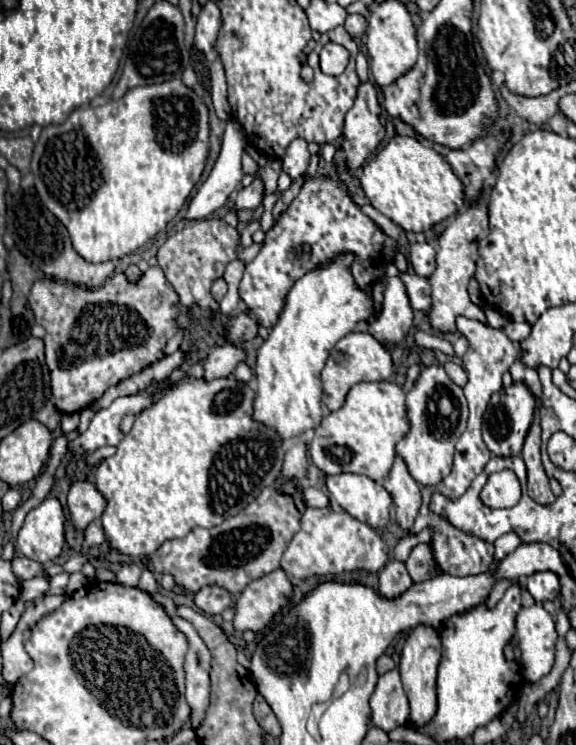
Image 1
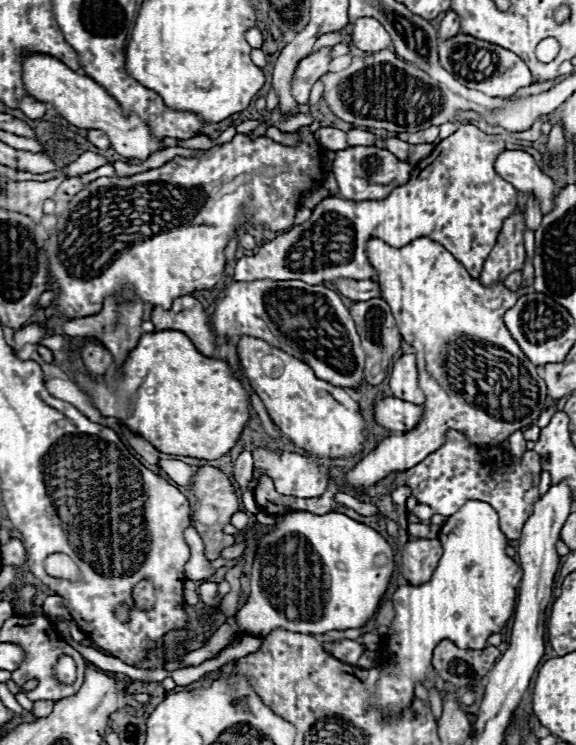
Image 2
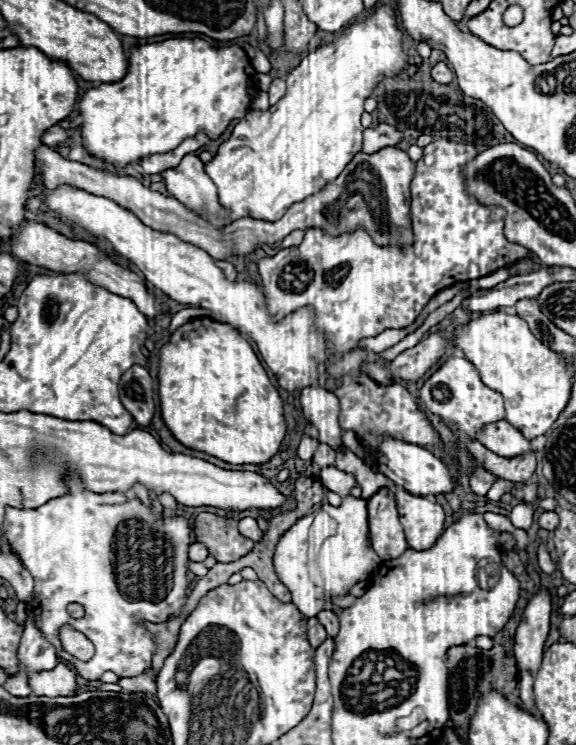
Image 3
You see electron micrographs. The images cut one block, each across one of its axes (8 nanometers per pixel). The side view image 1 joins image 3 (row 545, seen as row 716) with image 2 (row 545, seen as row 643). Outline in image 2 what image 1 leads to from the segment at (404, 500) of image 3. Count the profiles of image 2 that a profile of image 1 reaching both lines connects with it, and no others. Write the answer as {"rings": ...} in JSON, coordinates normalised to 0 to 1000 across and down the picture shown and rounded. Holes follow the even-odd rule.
{"rings":[[[712,725],[698,738],[698,773],[719,787],[743,781],[743,776],[750,776],[750,765],[757,765],[764,744],[767,733],[760,725]]]}

